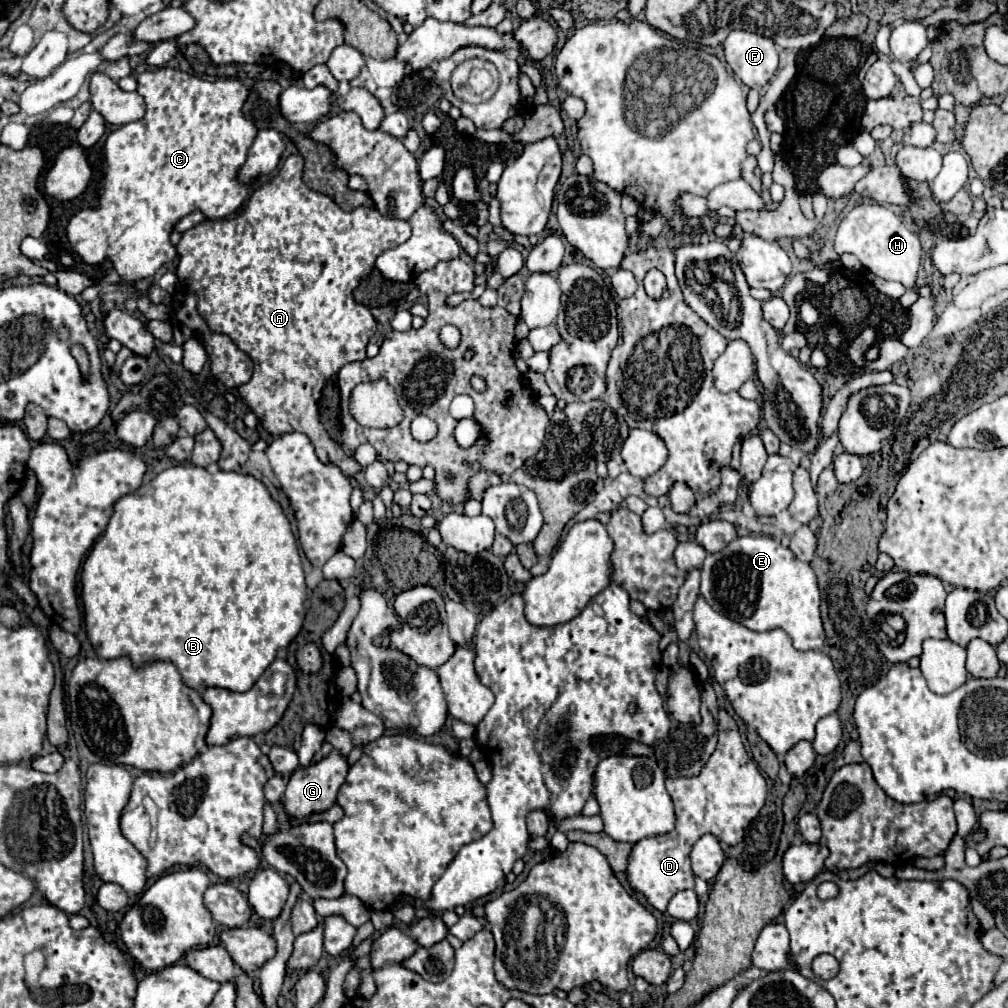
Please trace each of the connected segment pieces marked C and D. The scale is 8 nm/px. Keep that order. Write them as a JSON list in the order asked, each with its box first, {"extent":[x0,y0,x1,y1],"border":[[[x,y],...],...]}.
[{"extent":[66,68,258,284],"border":[[[160,68],[158,72],[146,70],[136,80],[138,94],[146,100],[146,116],[138,122],[120,126],[106,138],[106,171],[99,205],[80,210],[66,226],[72,250],[86,264],[100,264],[110,258],[120,278],[130,284],[154,276],[160,266],[176,258],[176,246],[170,246],[170,234],[180,218],[192,212],[202,212],[206,218],[218,220],[236,212],[244,204],[254,184],[240,184],[236,176],[246,162],[248,148],[258,132],[258,128],[242,114],[248,88],[236,78],[221,77],[208,82],[188,72]]]},{"extent":[628,708,768,912],"border":[[[724,708],[720,710],[718,746],[708,764],[704,764],[698,776],[666,778],[666,790],[676,808],[676,828],[664,836],[636,842],[628,860],[628,880],[632,888],[642,892],[660,912],[666,912],[666,906],[676,892],[694,888],[696,876],[690,868],[690,850],[694,842],[710,832],[726,846],[736,846],[744,838],[748,824],[762,810],[768,794],[764,776],[742,744],[736,720]]]}]

